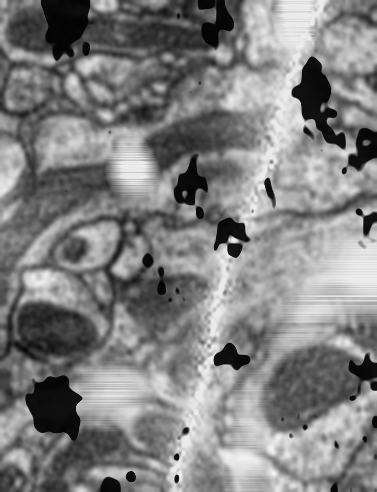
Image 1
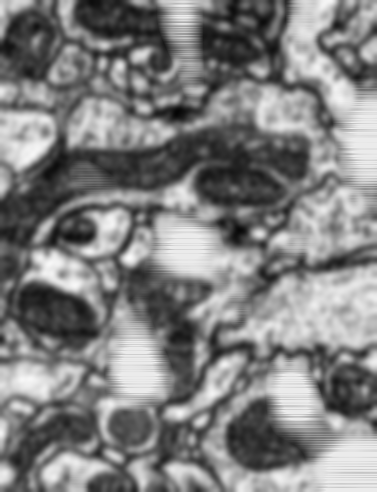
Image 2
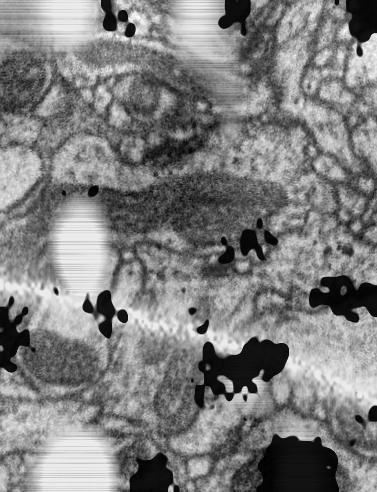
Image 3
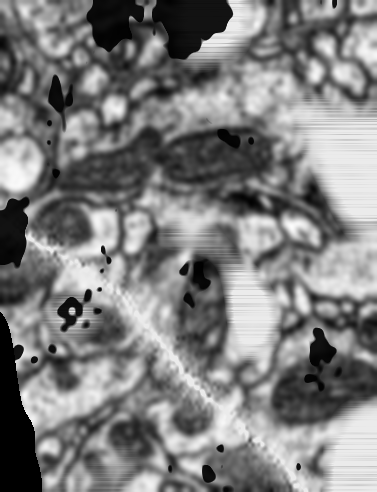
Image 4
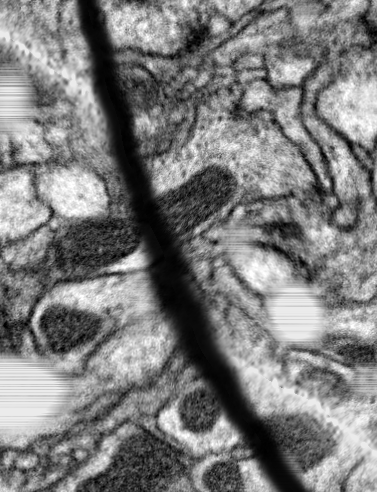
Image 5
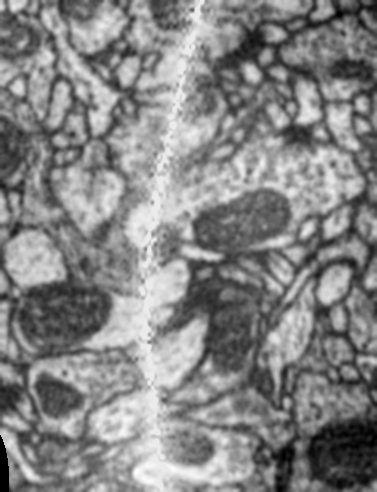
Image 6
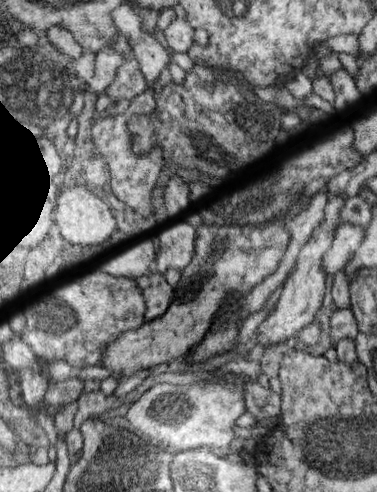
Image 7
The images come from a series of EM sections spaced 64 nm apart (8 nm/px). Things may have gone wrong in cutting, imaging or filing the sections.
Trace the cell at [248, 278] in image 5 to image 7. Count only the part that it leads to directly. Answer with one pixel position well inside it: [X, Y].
[348, 238]

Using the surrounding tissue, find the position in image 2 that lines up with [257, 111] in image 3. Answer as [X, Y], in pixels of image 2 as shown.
[270, 67]

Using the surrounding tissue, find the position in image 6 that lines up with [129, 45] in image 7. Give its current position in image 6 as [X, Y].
[76, 94]

